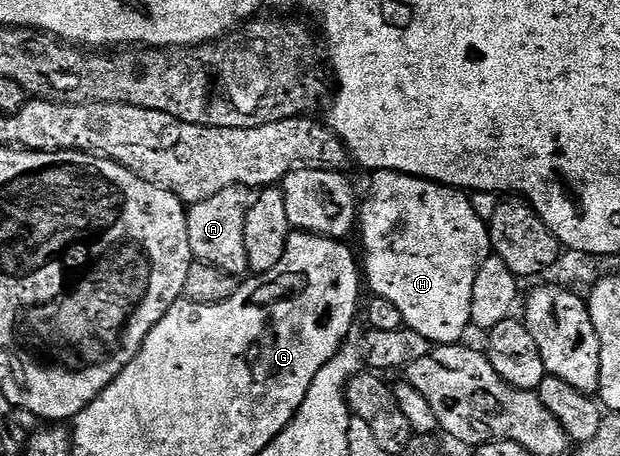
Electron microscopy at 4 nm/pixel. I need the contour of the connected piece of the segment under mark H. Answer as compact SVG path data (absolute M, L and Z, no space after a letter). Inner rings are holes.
M376 171L370 176L371 188L367 191L367 196L363 199L363 255L361 251L361 263L365 268L365 283L372 287L374 294L386 301L391 301L393 304L397 305L398 309L401 311L401 317L403 318L404 324L406 326L413 328L417 333L421 333L421 337L425 337L433 345L455 345L460 342L459 339L462 337L466 331L469 331L471 327L471 306L473 305L473 281L477 277L477 269L479 264L483 262L484 259L488 258L492 254L491 249L491 233L488 224L481 221L481 217L477 217L477 213L473 213L473 205L471 204L470 198L464 192L453 188L444 187L441 183L432 183L430 179L418 179L412 175L402 175L396 171Z

